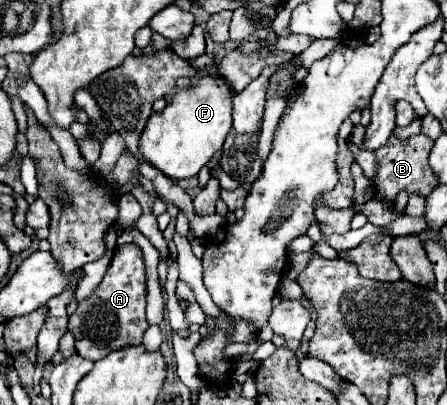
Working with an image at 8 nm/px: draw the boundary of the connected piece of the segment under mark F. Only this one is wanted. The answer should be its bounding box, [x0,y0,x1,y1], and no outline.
[139,72,233,180]

